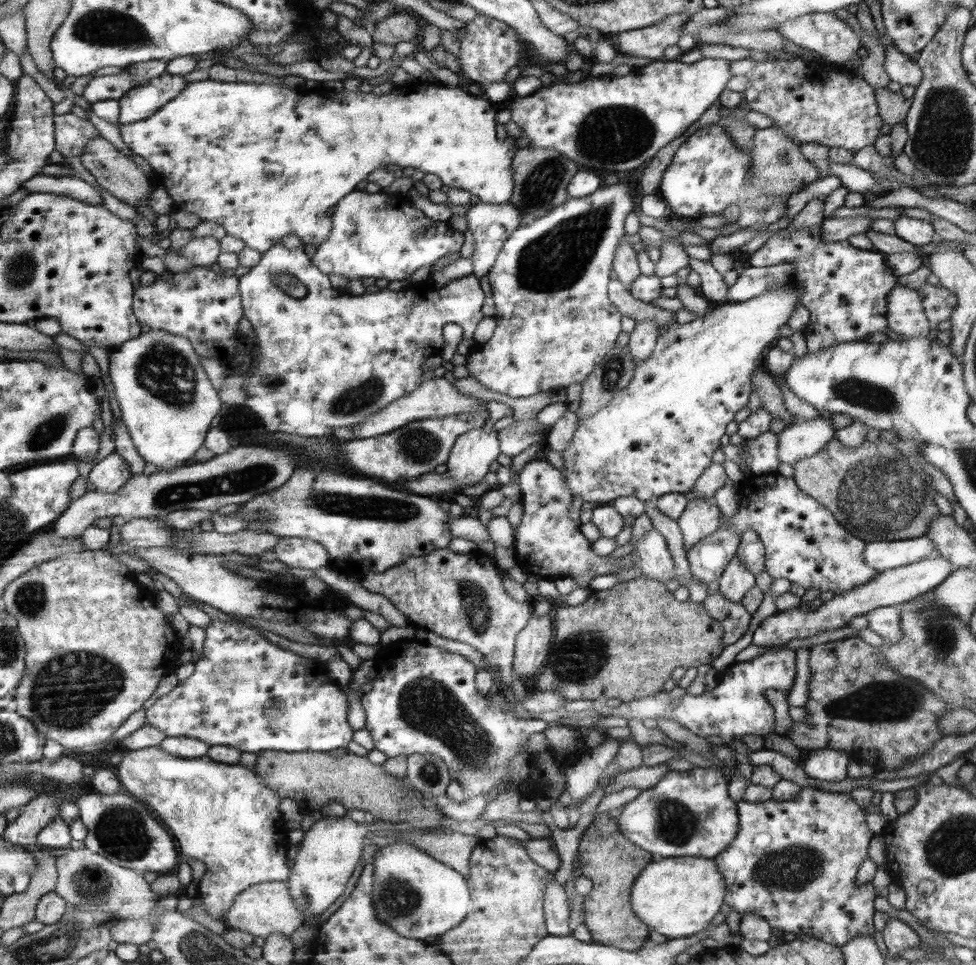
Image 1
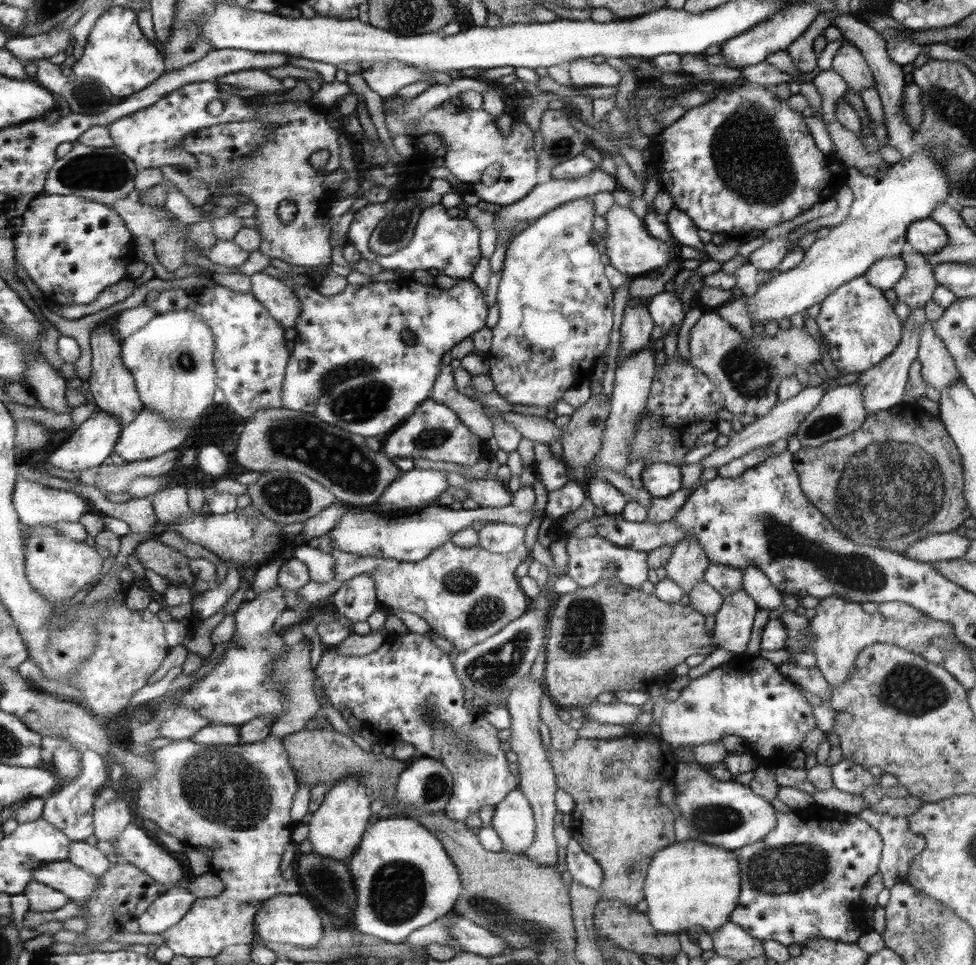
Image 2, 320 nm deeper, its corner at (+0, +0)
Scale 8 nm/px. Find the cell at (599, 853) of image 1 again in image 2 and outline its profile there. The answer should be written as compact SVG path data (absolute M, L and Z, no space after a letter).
M627 732L613 739L579 738L570 750L560 752L550 746L547 752L551 753L557 788L571 794L575 802L570 813L571 839L576 840L602 867L604 878L600 898L619 900L636 907L645 898L645 878L653 856L676 840L674 816L670 808L666 808L658 798L660 788L668 784L677 770L678 760L674 748L660 736Z

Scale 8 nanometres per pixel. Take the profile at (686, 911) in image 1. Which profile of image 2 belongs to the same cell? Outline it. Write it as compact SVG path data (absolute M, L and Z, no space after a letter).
M700 840L674 842L658 851L645 878L645 912L655 929L678 935L696 929L712 934L730 921L742 891L742 872L735 851Z

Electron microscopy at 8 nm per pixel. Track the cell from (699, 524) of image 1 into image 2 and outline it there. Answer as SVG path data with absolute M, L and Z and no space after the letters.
M685 536L673 547L671 558L665 565L667 578L674 580L685 594L692 591L711 564L708 554L695 536Z

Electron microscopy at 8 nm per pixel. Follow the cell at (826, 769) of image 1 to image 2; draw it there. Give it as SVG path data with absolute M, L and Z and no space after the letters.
M843 759L831 766L834 787L848 794L862 794L865 788L879 785L879 779L874 777L869 769L848 759Z

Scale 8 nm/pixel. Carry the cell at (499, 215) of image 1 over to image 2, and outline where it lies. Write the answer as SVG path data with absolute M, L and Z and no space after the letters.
M598 168L590 172L590 174L578 178L551 179L541 184L537 183L537 186L524 199L518 200L514 204L500 205L499 210L492 213L495 217L494 228L498 235L500 232L510 232L514 230L518 223L538 219L558 206L561 207L563 204L580 198L592 197L599 192L612 193L617 188L619 187L615 177Z

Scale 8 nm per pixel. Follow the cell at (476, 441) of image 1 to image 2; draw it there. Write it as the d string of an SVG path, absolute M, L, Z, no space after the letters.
M416 468L403 471L386 487L373 508L384 516L424 508L437 503L448 485L445 471Z

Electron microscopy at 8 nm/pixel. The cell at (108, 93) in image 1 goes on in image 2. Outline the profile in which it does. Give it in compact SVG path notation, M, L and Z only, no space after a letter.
M107 6L91 28L82 57L76 60L71 68L75 77L91 76L96 82L108 88L112 96L124 99L145 90L154 81L161 79L166 71L164 63L165 58L158 51L158 47L150 44L146 36L142 34L142 30L138 28L136 14L132 10L126 10L123 6Z

